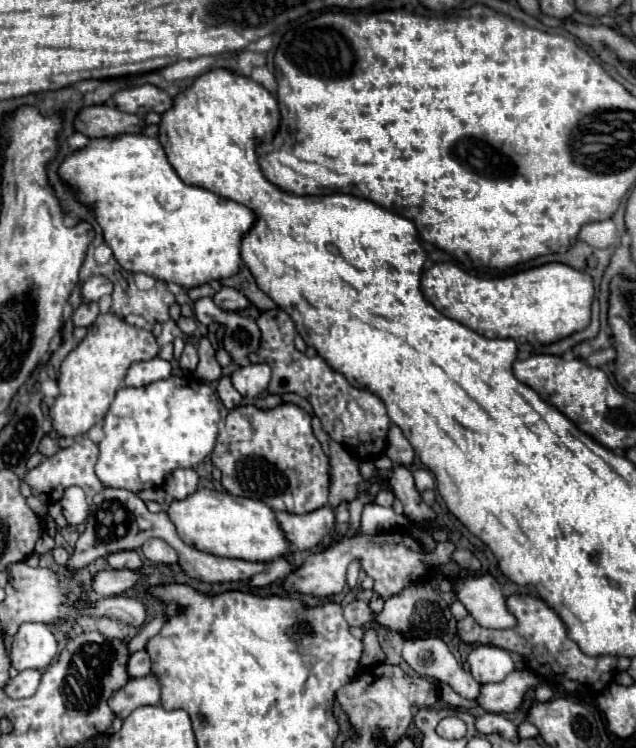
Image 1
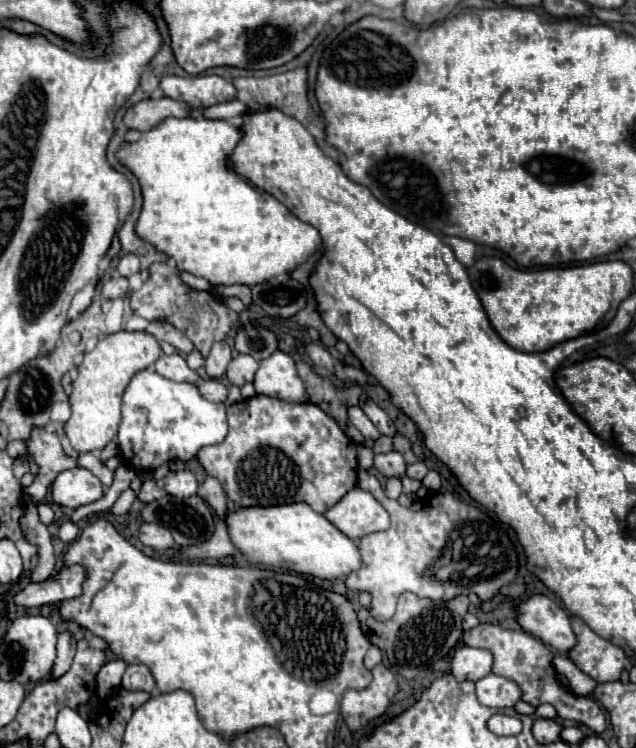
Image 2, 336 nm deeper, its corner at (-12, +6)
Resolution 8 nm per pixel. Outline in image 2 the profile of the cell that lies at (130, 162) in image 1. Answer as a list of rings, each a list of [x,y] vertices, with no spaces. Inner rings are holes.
[[[166,118],[136,142],[124,144],[116,152],[118,162],[138,178],[142,188],[144,204],[136,220],[136,236],[174,258],[178,270],[202,276],[212,286],[260,284],[270,276],[294,270],[320,246],[320,234],[314,226],[298,220],[274,196],[254,188],[242,176],[228,170],[228,156],[238,140],[238,126],[224,120]]]

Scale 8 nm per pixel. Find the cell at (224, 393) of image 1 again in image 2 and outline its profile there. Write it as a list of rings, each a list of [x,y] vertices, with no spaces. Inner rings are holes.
[[[238,354],[230,364],[228,364],[228,382],[242,388],[246,382],[254,380],[254,374],[258,370],[258,362],[252,356],[246,354]]]

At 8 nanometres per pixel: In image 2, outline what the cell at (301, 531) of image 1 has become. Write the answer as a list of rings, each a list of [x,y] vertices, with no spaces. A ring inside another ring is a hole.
[[[358,486],[352,488],[332,508],[328,508],[324,518],[330,520],[350,540],[358,540],[362,534],[366,536],[372,532],[388,530],[390,526],[388,512],[376,502],[376,498],[372,498],[372,494],[360,490]]]

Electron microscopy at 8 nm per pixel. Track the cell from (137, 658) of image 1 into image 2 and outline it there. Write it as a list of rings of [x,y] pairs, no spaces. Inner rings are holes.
[[[130,664],[126,668],[126,672],[124,672],[122,688],[126,688],[126,690],[148,690],[148,692],[154,692],[156,690],[156,682],[154,682],[154,676],[148,670],[148,666],[144,666],[144,664]]]

